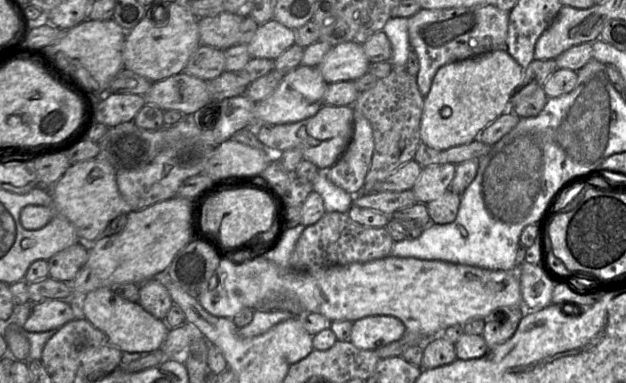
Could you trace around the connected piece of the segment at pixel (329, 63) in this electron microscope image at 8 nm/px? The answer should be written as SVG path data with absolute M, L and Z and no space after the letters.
M354 40L330 49L317 66L328 84L355 81L368 73L370 62L361 44Z

